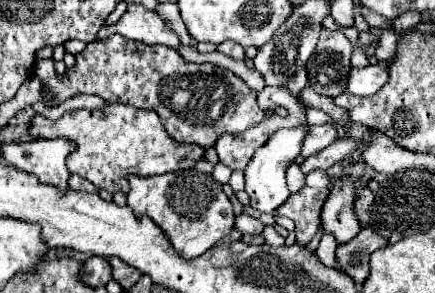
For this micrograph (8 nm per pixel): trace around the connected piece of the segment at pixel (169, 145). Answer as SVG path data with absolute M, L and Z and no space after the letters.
M107 105L103 111L75 109L67 111L61 119L51 121L43 115L31 119L27 131L31 139L65 137L75 143L75 151L67 157L67 169L91 181L95 187L109 193L127 193L127 175L153 177L177 169L191 169L203 157L199 145L187 145L171 139L163 129L155 111L143 111L127 105Z

